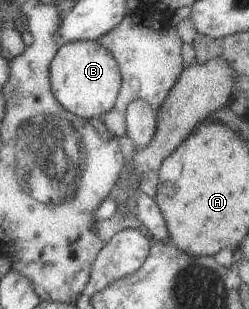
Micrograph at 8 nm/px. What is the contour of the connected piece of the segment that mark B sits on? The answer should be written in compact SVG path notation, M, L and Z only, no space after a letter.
M96 40L61 42L49 63L49 82L56 101L68 113L84 119L110 111L122 83L116 60Z

